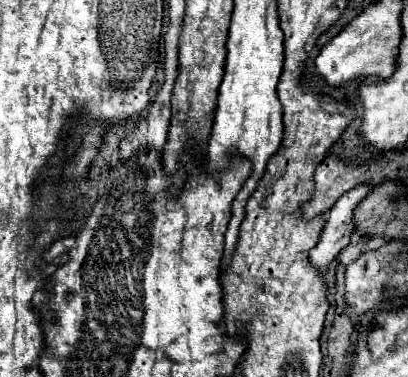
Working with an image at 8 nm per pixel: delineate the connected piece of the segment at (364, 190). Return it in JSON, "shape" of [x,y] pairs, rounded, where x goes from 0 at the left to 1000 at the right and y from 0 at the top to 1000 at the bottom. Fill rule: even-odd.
{"shape":[[[882,488],[828,525],[828,536],[799,568],[799,599],[775,658],[760,663],[760,695],[779,716],[799,716],[828,668],[853,653],[858,621],[868,615],[868,557],[912,504],[907,488]]]}

